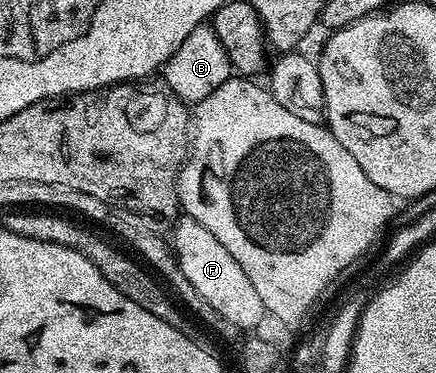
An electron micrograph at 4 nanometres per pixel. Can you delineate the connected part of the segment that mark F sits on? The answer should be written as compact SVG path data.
M182 216L174 223L173 234L172 249L180 264L180 272L188 276L188 284L192 284L192 288L196 288L196 292L200 292L200 296L204 296L204 300L208 300L208 304L212 304L212 308L216 308L216 312L220 312L220 316L224 316L224 320L228 320L235 331L250 330L268 318L264 300L260 300L244 268L236 264L228 248L224 248L224 244L220 244L220 240L216 240L216 236L204 228L204 224Z

